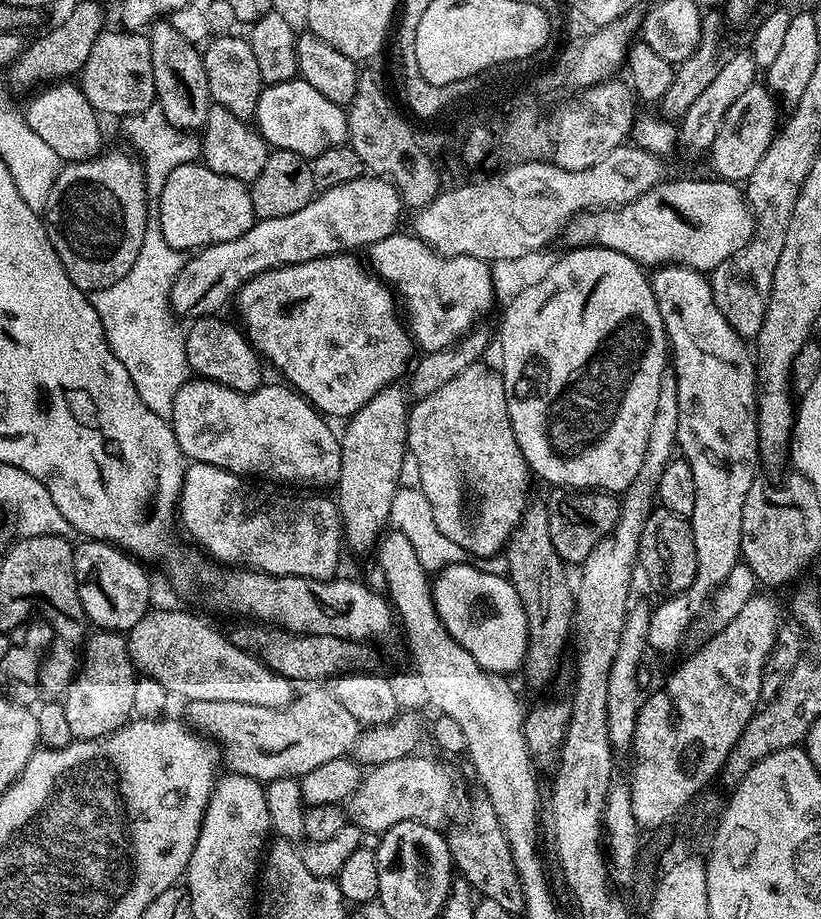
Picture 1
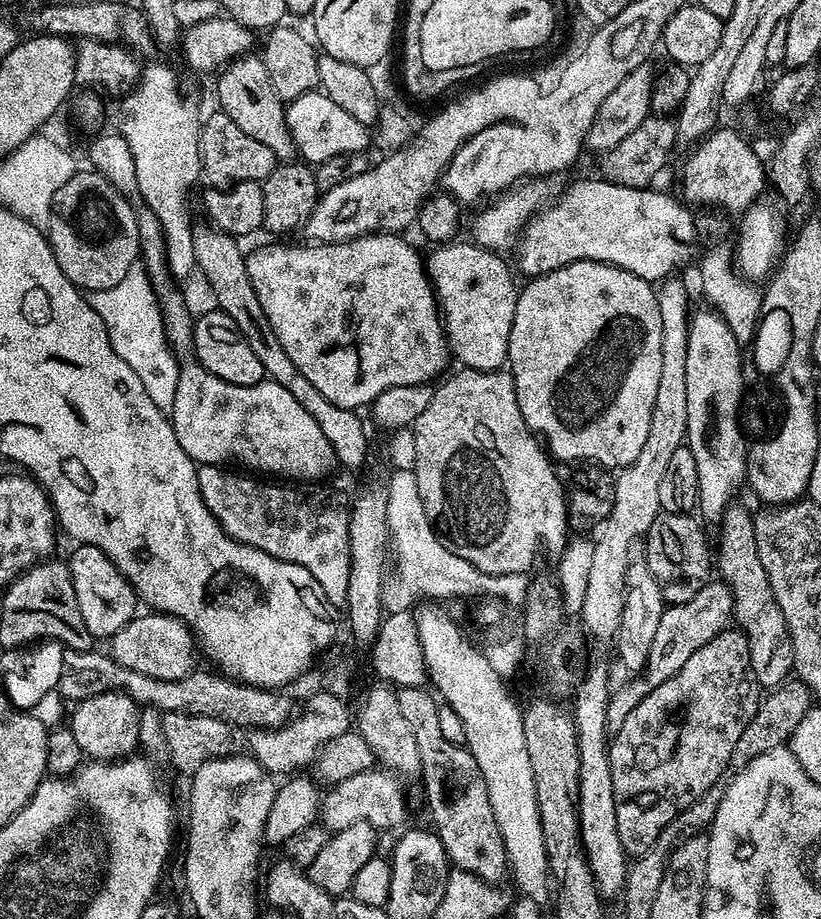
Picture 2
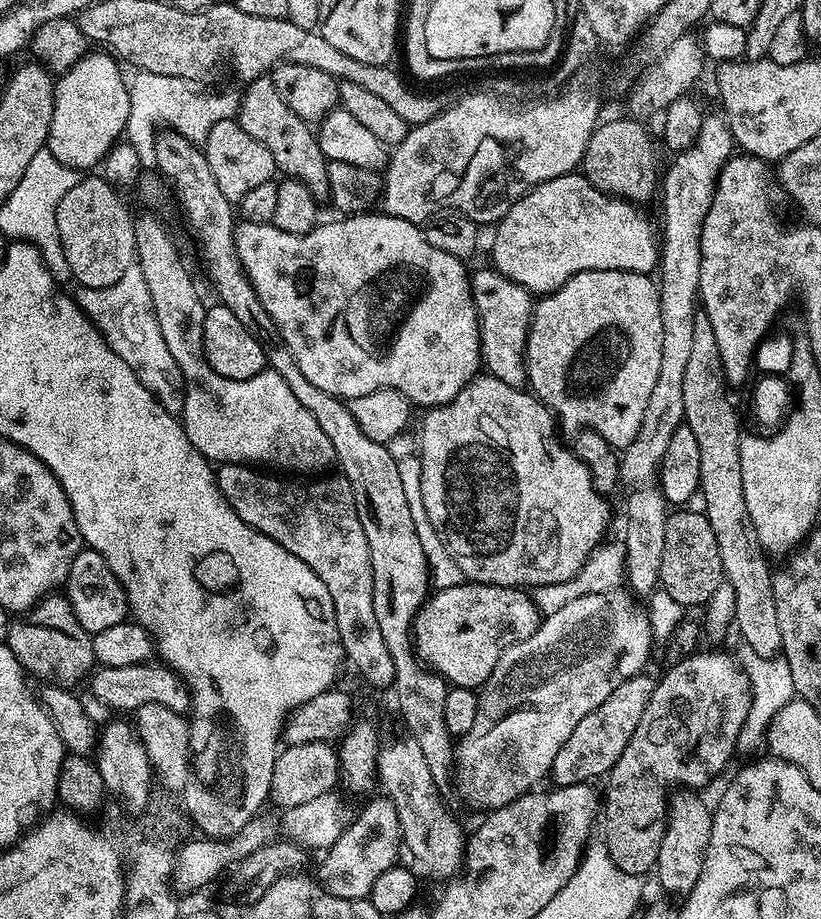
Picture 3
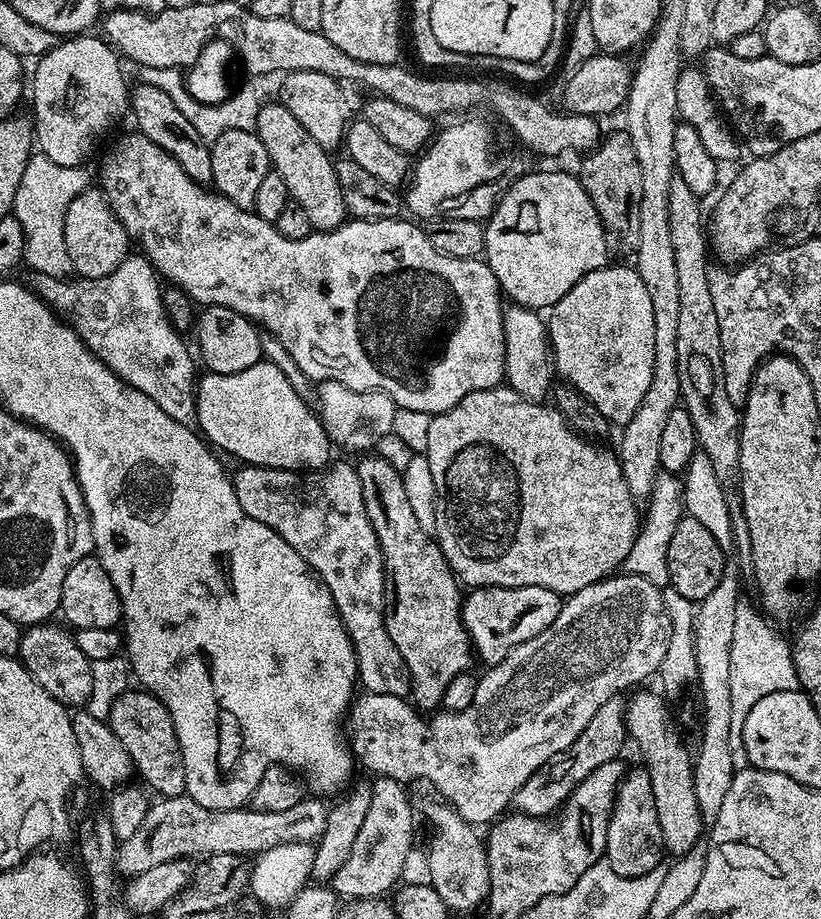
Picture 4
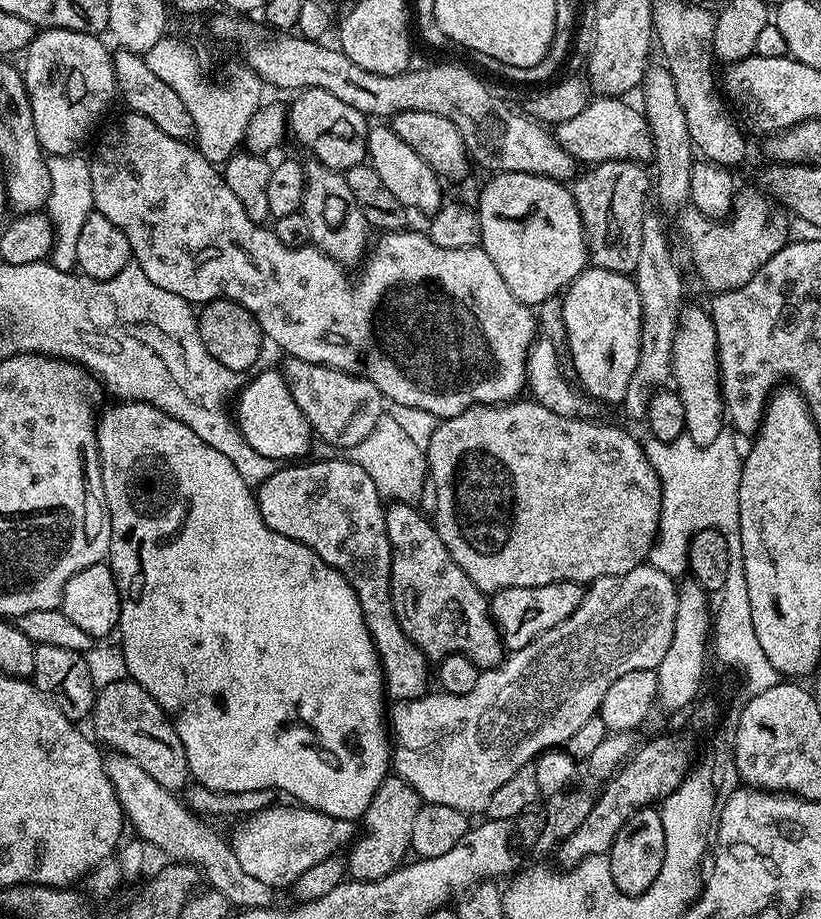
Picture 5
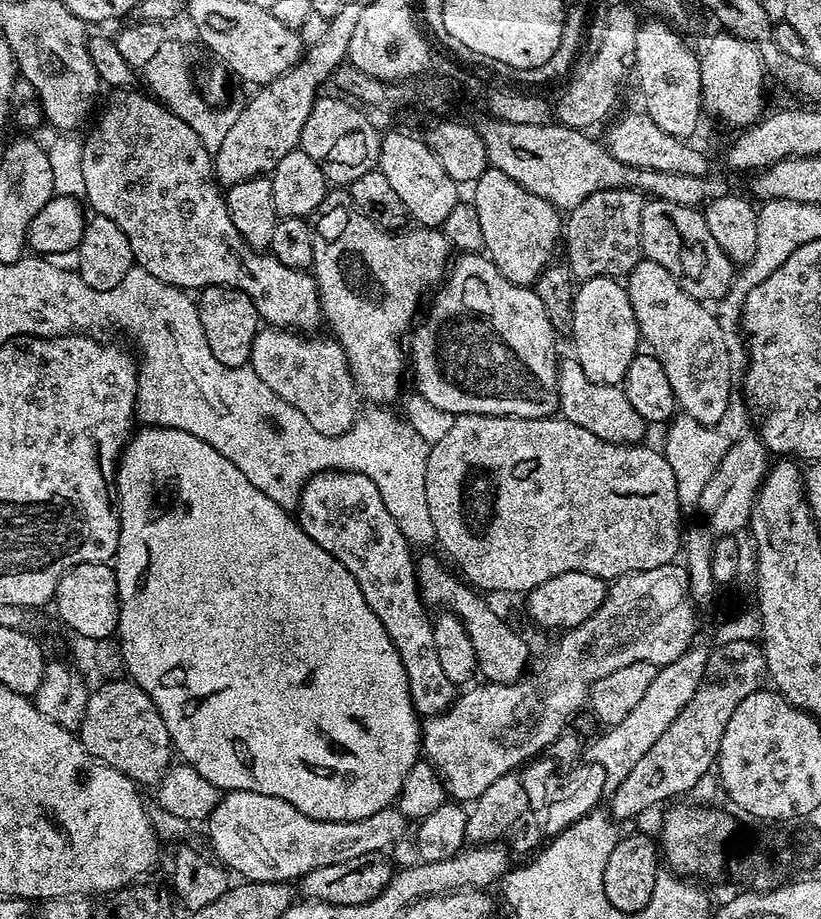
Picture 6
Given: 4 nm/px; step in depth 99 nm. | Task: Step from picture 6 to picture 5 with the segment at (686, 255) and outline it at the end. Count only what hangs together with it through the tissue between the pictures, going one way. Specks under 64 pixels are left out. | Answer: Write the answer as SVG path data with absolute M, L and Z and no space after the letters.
M759 187L756 188L744 188L741 192L739 189L735 193L732 211L727 219L712 220L691 206L679 213L680 236L688 247L688 256L701 282L712 294L746 286L746 282L750 282L750 278L754 278L756 271L768 261L770 247L764 240L772 236L768 223L772 220L774 204Z

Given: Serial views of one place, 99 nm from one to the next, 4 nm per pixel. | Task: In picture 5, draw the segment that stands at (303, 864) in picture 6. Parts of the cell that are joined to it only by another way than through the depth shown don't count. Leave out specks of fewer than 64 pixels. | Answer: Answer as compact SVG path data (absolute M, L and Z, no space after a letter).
M273 806L253 812L243 817L230 835L232 849L238 862L242 862L242 870L277 890L283 889L283 884L284 887L292 885L298 874L306 874L310 866L347 849L358 835L357 825L351 820L339 820L303 806L291 807Z

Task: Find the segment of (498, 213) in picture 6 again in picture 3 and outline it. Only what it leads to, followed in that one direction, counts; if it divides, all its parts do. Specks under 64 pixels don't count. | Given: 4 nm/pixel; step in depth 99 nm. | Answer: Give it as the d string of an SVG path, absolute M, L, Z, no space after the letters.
M583 174L550 178L550 182L542 182L520 199L513 200L507 214L495 225L491 263L496 271L533 294L557 292L568 279L583 272L619 270L651 273L660 259L661 245L658 243L657 229L656 232L652 229L647 214L636 208L639 207L635 203L598 190Z

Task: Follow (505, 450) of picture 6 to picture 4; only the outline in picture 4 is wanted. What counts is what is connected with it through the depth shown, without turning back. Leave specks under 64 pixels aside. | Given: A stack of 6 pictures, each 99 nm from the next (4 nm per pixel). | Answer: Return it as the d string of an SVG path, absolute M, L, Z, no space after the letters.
M497 386L466 394L466 398L462 398L462 402L458 402L450 411L435 413L430 422L430 442L426 455L434 478L434 488L437 490L437 524L434 536L457 581L469 589L542 586L567 598L605 576L613 575L635 545L636 536L642 527L642 512L640 508L636 509L637 497L632 495L624 480L619 455L613 449L611 452L608 448L599 448L596 445L599 443L574 431L556 407L548 405L547 408L546 405L547 403L535 400L523 400L513 388Z

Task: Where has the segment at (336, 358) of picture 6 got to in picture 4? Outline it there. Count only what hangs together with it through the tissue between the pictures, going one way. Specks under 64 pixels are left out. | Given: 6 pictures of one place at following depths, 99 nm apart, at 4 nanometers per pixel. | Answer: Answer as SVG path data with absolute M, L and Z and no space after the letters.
M333 380L319 381L314 392L314 404L333 445L337 449L345 448L348 452L356 452L355 454L375 449L381 438L391 433L397 409L385 392L350 390L350 386L342 386L342 382Z

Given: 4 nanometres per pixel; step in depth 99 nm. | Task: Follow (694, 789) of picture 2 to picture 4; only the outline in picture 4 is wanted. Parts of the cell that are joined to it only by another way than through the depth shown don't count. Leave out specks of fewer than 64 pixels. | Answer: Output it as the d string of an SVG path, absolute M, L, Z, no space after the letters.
M643 766L629 767L620 779L620 785L616 791L616 801L610 814L610 826L606 830L604 856L611 872L626 879L649 874L662 864L660 852L662 853L663 842L648 769Z

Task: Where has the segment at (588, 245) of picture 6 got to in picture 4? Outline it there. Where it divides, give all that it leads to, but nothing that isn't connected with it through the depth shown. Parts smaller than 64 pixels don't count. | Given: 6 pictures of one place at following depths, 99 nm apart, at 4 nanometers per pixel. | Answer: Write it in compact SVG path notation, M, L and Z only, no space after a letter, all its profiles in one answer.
M617 130L603 137L600 143L583 157L578 169L580 184L590 194L594 206L598 210L598 218L604 224L604 232L609 241L620 252L635 253L638 242L638 202L642 202L642 170L638 170L638 158L634 154L634 146L630 142L628 133Z

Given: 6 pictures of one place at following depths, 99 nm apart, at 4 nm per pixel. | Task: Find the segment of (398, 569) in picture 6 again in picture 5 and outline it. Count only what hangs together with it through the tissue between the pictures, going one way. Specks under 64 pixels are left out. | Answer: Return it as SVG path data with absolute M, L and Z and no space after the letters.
M350 458L316 460L313 464L304 463L308 462L296 462L291 466L277 467L276 472L270 474L270 478L260 483L254 492L256 511L264 520L264 524L270 526L272 532L277 532L285 540L302 542L304 548L314 550L314 554L318 554L322 562L338 569L346 577L358 598L362 618L366 622L366 630L370 632L370 638L376 647L380 669L384 675L385 693L396 702L419 700L430 688L428 685L428 680L430 684L430 661L404 633L394 614L390 590L392 551L384 521L386 504L374 486L374 478L370 478L370 474L366 474L366 470L362 470L362 466L358 466Z

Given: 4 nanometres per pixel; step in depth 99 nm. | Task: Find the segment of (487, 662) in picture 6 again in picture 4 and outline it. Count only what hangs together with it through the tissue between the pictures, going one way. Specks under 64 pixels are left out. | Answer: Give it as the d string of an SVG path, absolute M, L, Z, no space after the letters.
M364 454L357 460L360 461L355 461L354 467L358 482L362 482L362 502L366 506L370 526L374 526L374 534L378 534L378 546L382 550L386 634L390 634L390 642L398 646L398 654L402 654L402 662L406 662L406 670L410 674L411 703L420 710L435 709L435 704L444 699L446 686L450 686L458 674L469 671L473 667L472 660L474 664L472 639L468 637L464 620L460 617L462 588L439 543L419 526L413 507L406 498L401 469L386 462L379 454Z

